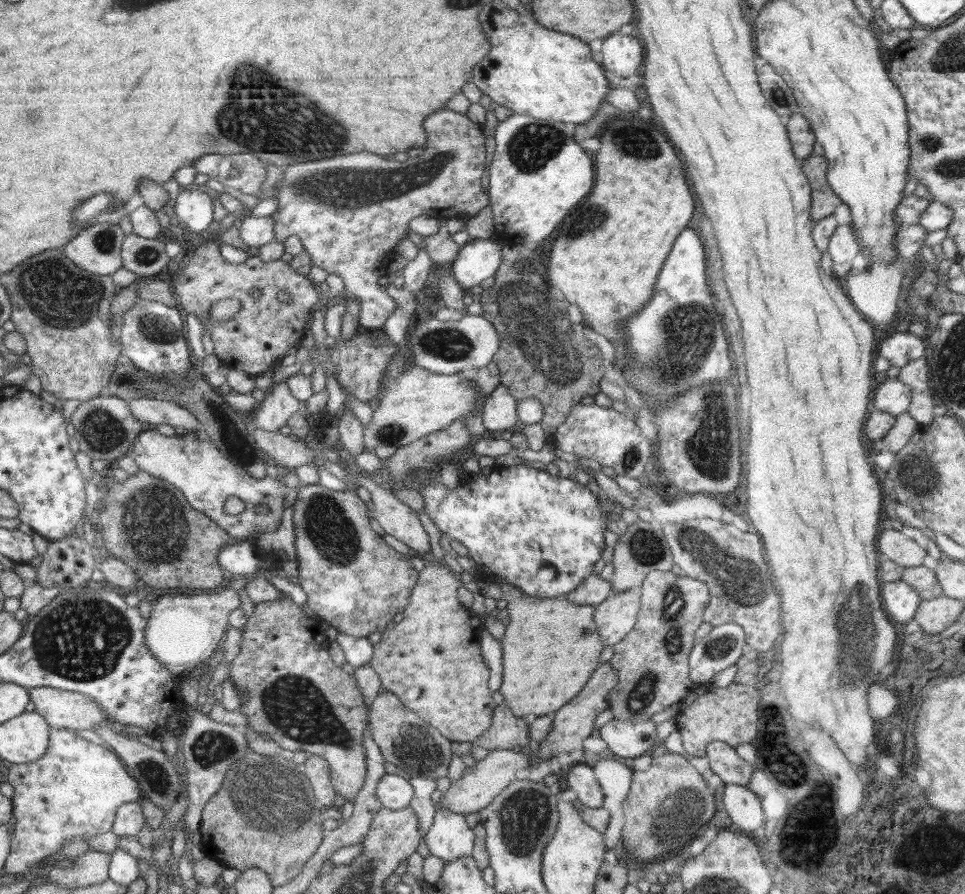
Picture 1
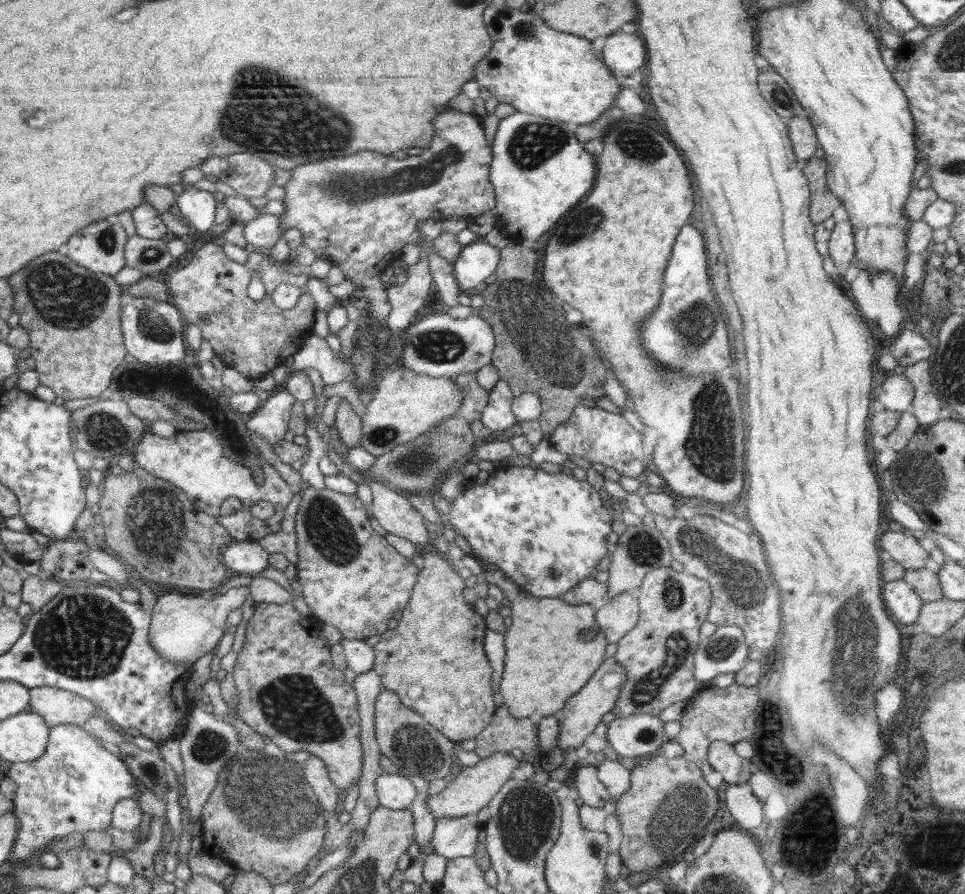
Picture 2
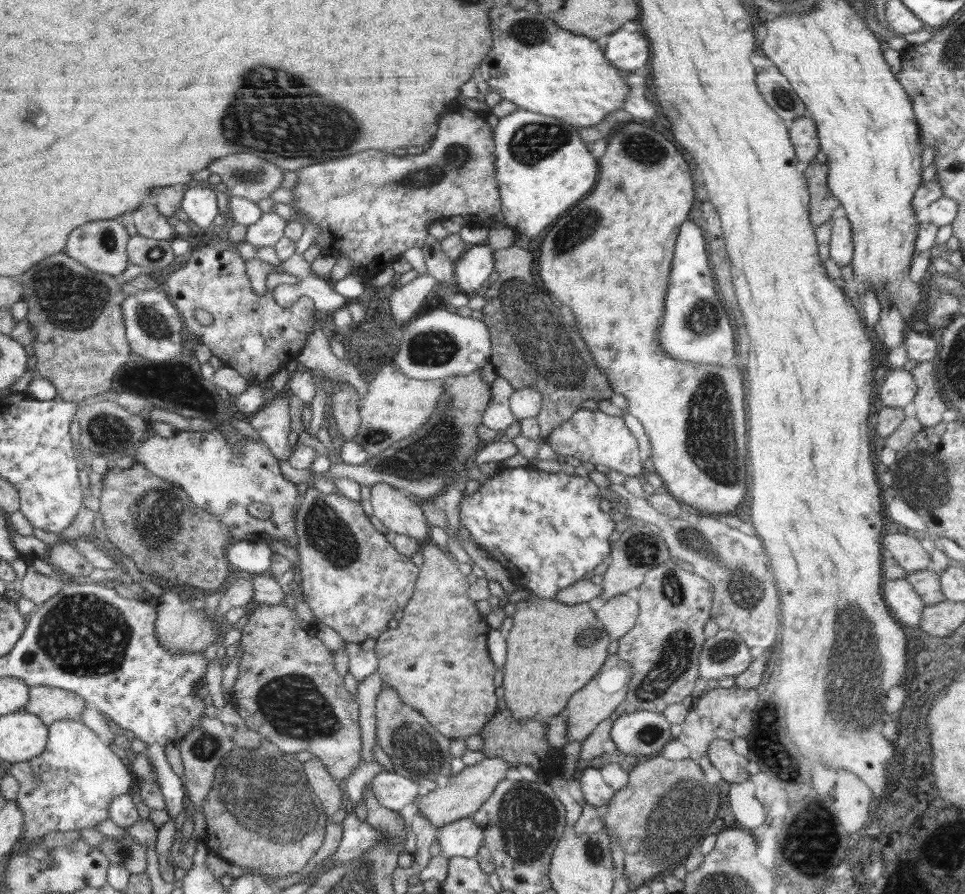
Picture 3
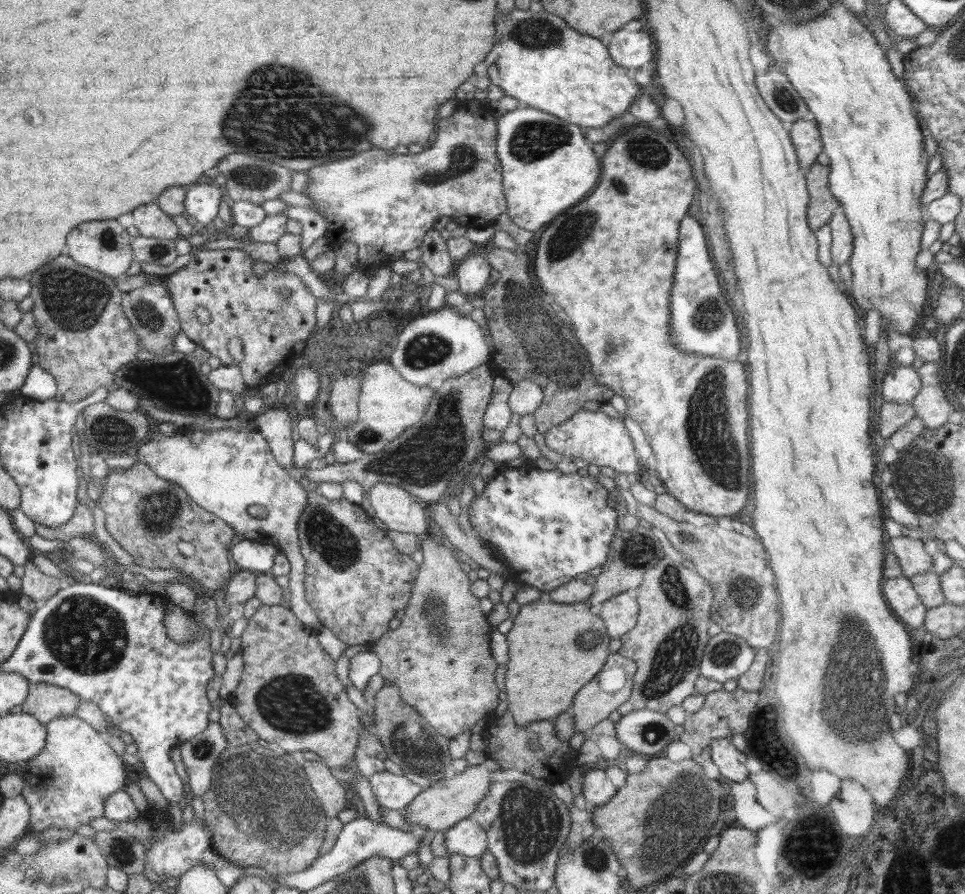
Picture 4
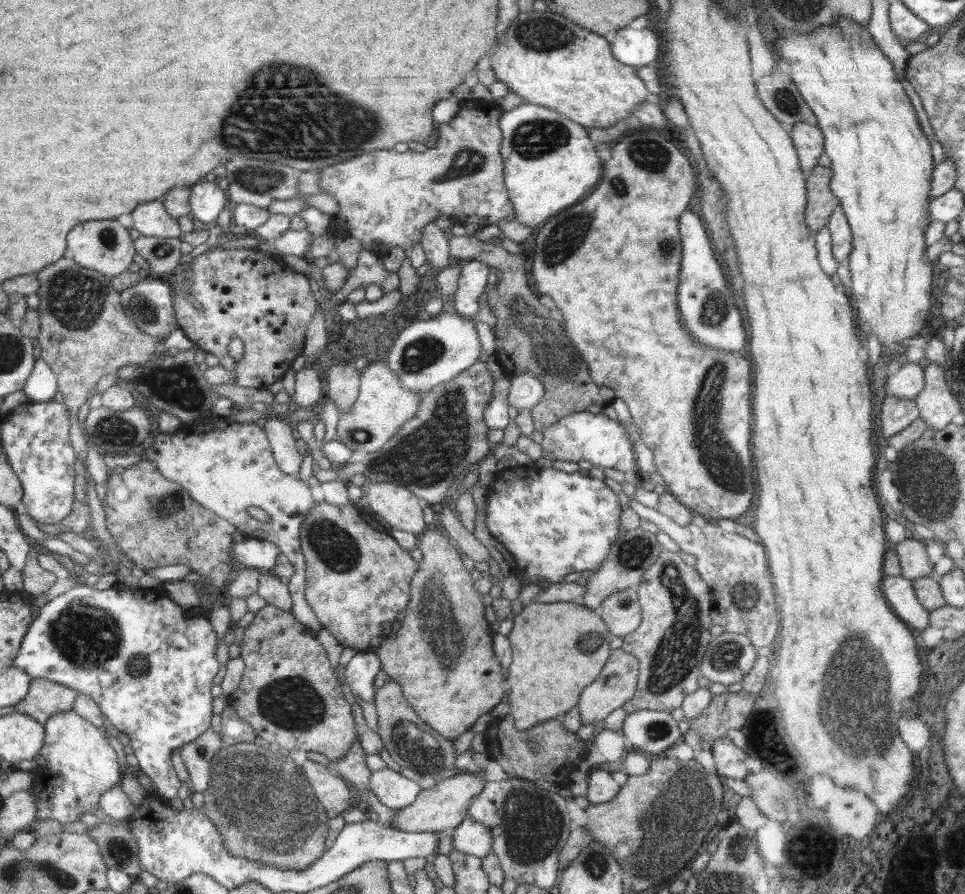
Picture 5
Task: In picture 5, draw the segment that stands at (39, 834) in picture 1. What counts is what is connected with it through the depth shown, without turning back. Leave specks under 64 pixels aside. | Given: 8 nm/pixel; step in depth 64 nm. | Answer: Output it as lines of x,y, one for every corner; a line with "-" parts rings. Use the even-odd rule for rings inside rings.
73,710
53,714
43,725
45,746
41,748
40,755
47,762
36,772
45,779
40,786
44,792
29,790
38,807
35,820
52,819
68,827
80,821
84,813
94,814
99,809
98,801
102,794
120,784
121,766
103,730

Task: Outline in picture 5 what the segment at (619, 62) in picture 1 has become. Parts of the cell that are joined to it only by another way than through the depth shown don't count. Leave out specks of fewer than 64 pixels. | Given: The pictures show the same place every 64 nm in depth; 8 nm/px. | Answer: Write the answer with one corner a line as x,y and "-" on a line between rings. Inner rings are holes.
653,25
644,29
629,26
617,31
614,42
610,43
612,54
618,62
628,67
643,67
657,64
661,56
662,40

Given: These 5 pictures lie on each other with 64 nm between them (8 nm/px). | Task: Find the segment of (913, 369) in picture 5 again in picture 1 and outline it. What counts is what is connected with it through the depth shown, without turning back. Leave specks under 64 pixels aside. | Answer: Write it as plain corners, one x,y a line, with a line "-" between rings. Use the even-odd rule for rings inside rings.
897,378
880,383
872,393
874,407
894,417
907,413
911,398
911,388

